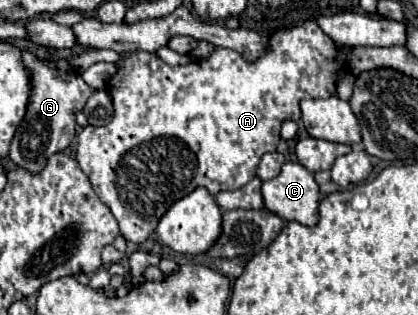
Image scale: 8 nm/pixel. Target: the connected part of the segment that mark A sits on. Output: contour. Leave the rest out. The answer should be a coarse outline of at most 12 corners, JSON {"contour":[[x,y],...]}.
{"contour":[[317,22],[255,62],[137,50],[75,158],[121,234],[255,178],[351,48]]}

